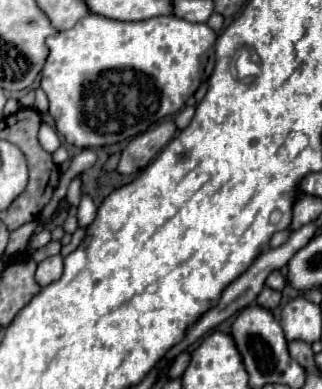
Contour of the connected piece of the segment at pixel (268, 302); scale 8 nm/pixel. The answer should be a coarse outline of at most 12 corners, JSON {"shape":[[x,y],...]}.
{"shape":[[264,287],[256,303],[272,311],[280,305],[282,293]]}

